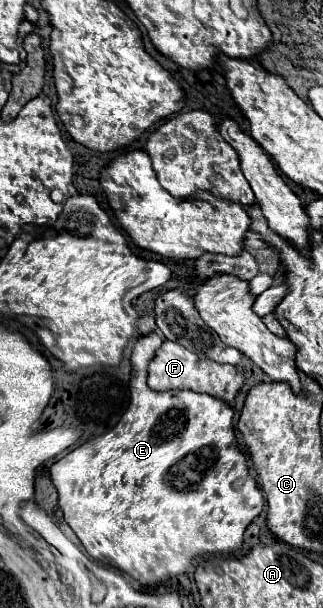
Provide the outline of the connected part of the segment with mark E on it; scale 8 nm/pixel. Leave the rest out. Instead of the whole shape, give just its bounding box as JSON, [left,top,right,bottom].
[50,334,262,586]

